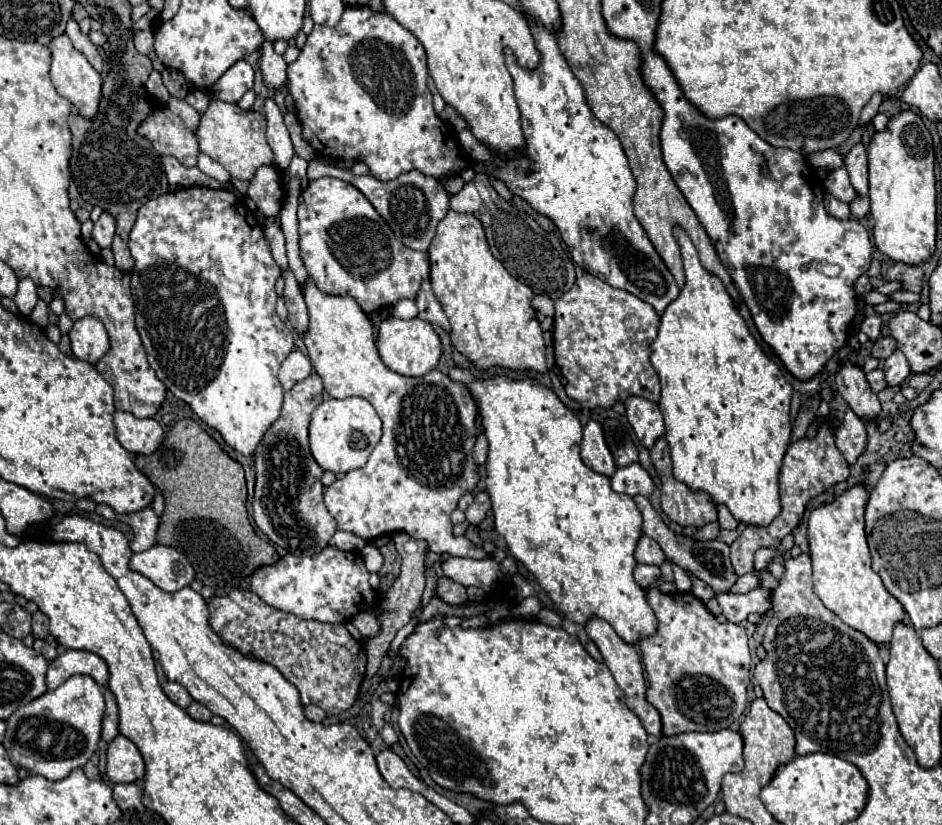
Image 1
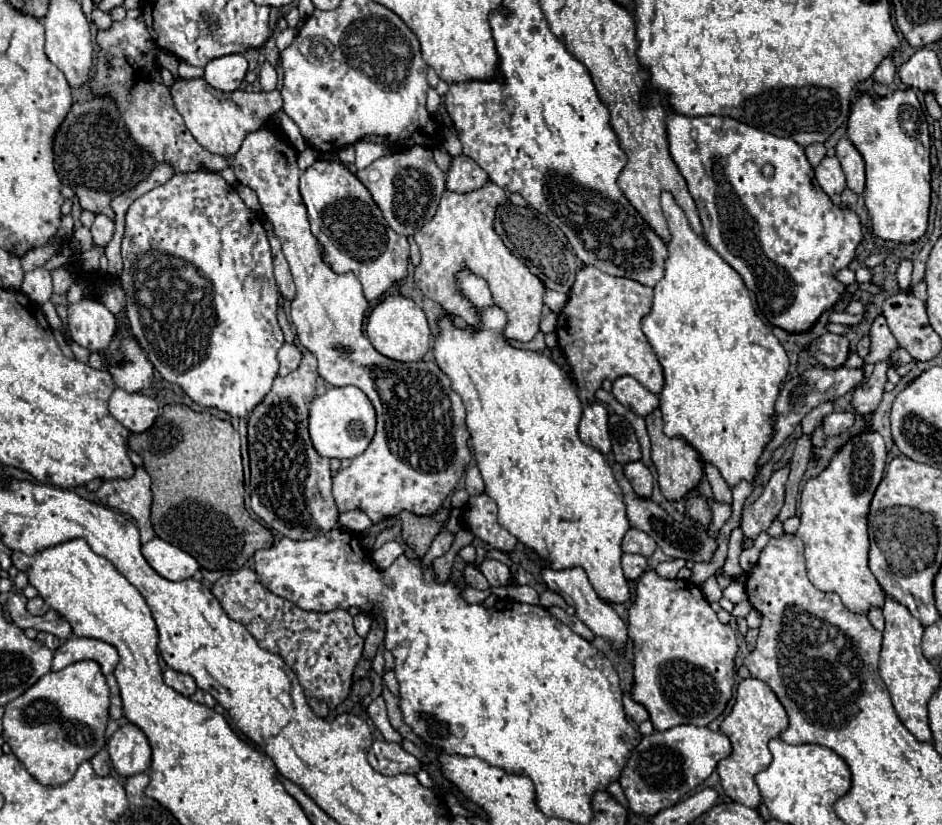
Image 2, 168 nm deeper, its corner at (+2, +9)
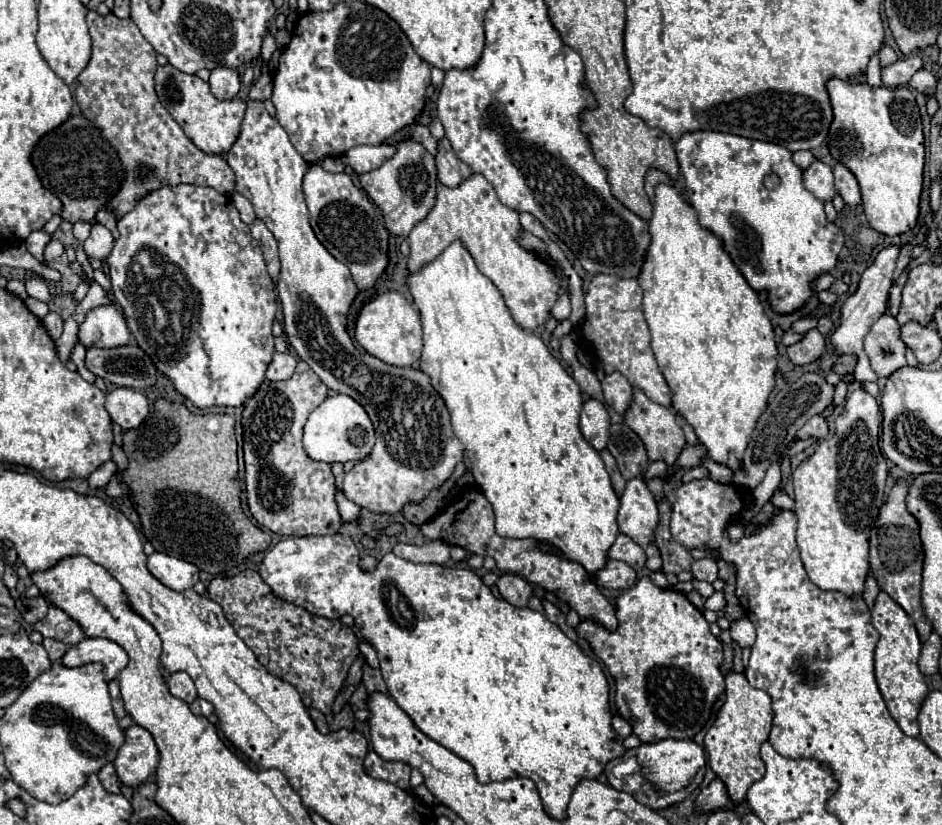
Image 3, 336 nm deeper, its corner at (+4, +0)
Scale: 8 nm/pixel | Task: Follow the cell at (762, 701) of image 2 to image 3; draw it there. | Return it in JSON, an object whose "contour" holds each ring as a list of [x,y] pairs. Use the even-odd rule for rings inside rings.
{"contour":[[[726,673],[726,699],[720,707],[714,725],[704,737],[704,749],[712,771],[726,783],[732,801],[744,801],[748,787],[764,777],[764,763],[760,759],[760,745],[768,739],[772,729],[770,695],[754,689],[744,673]]]}

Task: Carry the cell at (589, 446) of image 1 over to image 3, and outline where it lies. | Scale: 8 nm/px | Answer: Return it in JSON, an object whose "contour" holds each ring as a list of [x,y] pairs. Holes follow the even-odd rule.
{"contour":[[[586,399],[582,413],[580,413],[580,429],[584,439],[596,449],[602,451],[608,441],[608,429],[610,429],[610,417],[602,401],[598,399]]]}

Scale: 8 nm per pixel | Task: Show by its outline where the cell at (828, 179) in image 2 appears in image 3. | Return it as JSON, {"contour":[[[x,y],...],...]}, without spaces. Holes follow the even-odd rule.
{"contour":[[[814,161],[808,169],[804,169],[802,181],[804,181],[804,187],[820,201],[832,201],[832,197],[836,195],[832,167],[822,161]]]}

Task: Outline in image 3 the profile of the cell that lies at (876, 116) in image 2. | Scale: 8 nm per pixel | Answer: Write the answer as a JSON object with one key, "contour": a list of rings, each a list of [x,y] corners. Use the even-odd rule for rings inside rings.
{"contour":[[[832,77],[826,89],[834,113],[826,145],[830,155],[858,179],[870,227],[884,235],[910,231],[918,221],[924,171],[924,135],[914,93],[908,87],[870,87],[838,77]]]}

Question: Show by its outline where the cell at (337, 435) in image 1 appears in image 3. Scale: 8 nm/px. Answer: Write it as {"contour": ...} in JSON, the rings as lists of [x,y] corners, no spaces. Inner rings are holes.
{"contour":[[[330,395],[324,399],[308,417],[304,425],[304,449],[316,461],[326,463],[346,463],[354,459],[364,459],[374,447],[374,427],[364,407],[348,395]]]}

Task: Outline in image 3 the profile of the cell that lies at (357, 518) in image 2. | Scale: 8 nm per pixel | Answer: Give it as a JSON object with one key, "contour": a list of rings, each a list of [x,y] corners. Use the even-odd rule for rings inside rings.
{"contour":[[[336,489],[336,503],[338,503],[338,511],[340,511],[342,521],[356,521],[358,519],[360,507],[356,503],[352,503],[350,499],[346,499],[340,489]]]}

